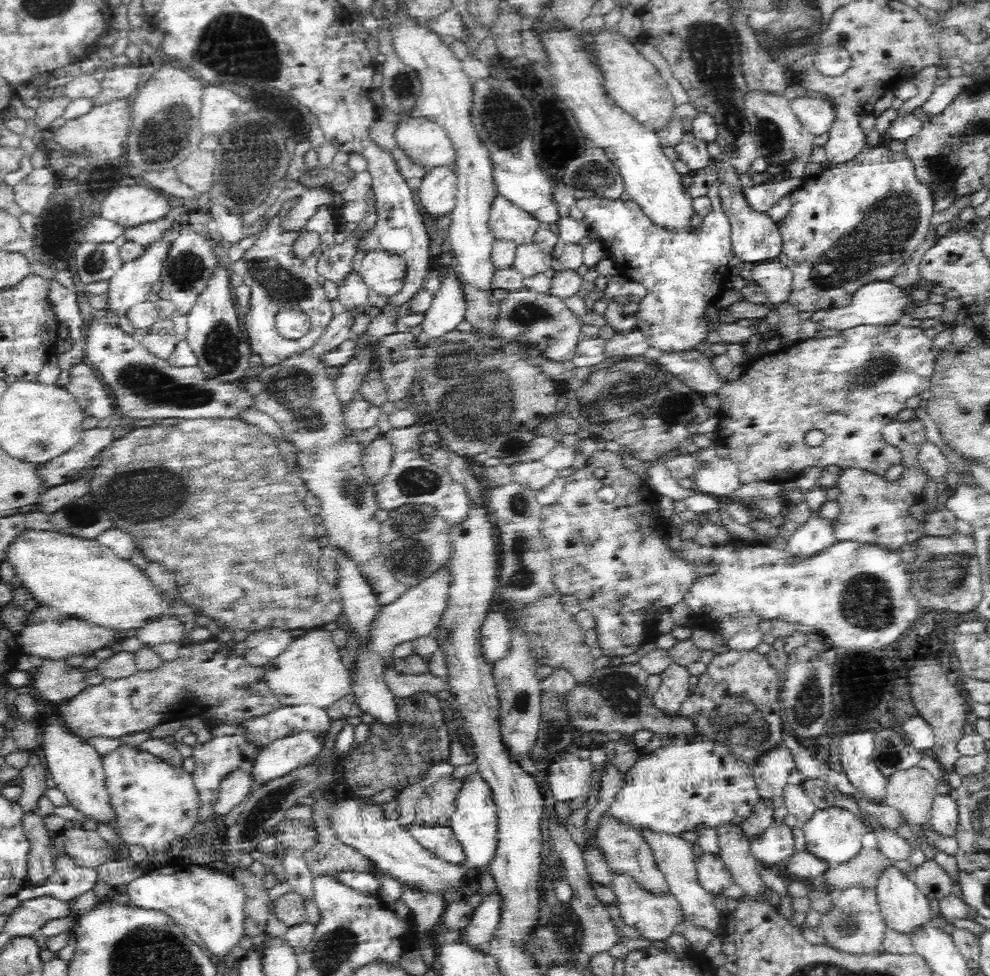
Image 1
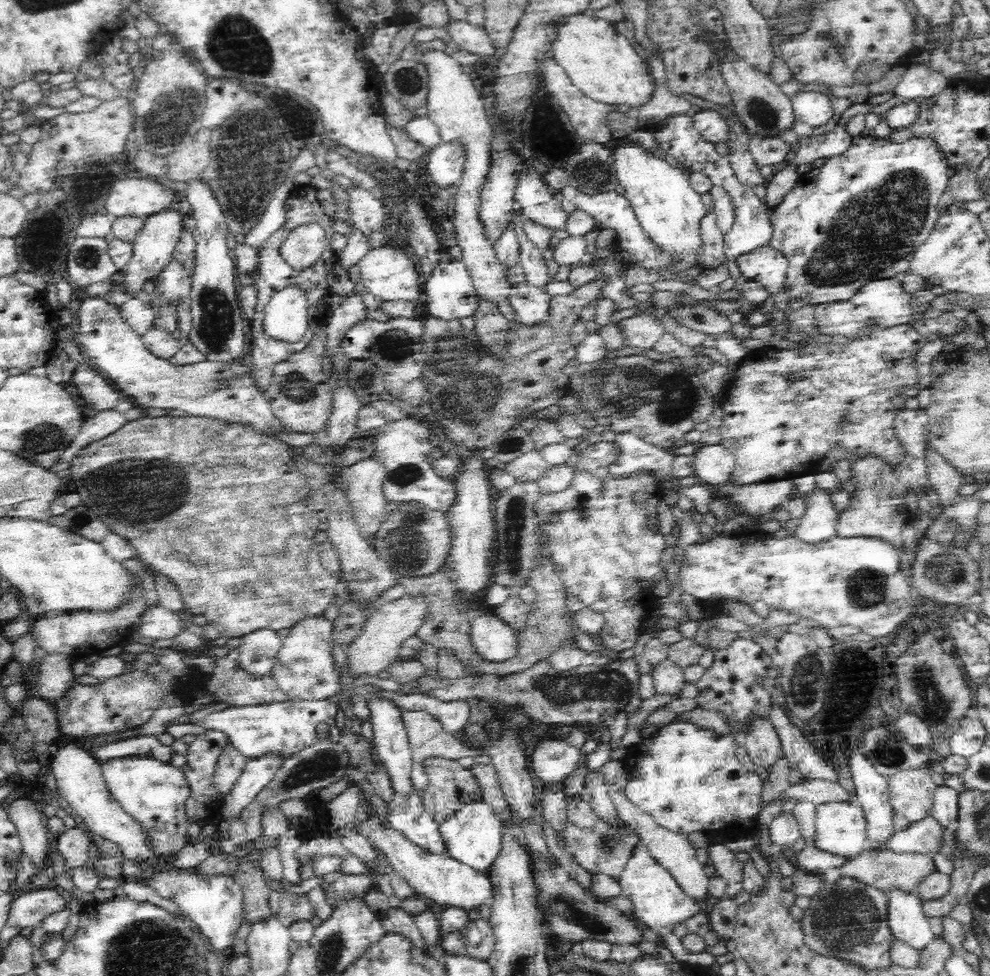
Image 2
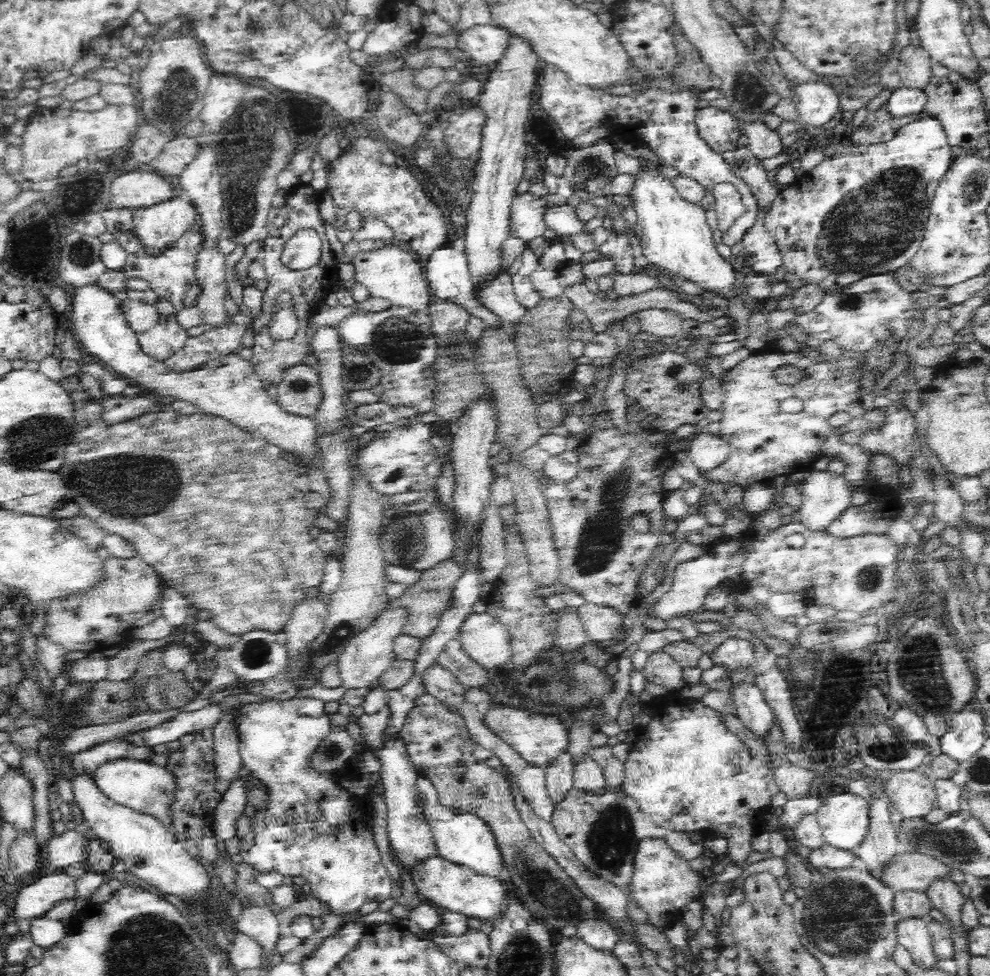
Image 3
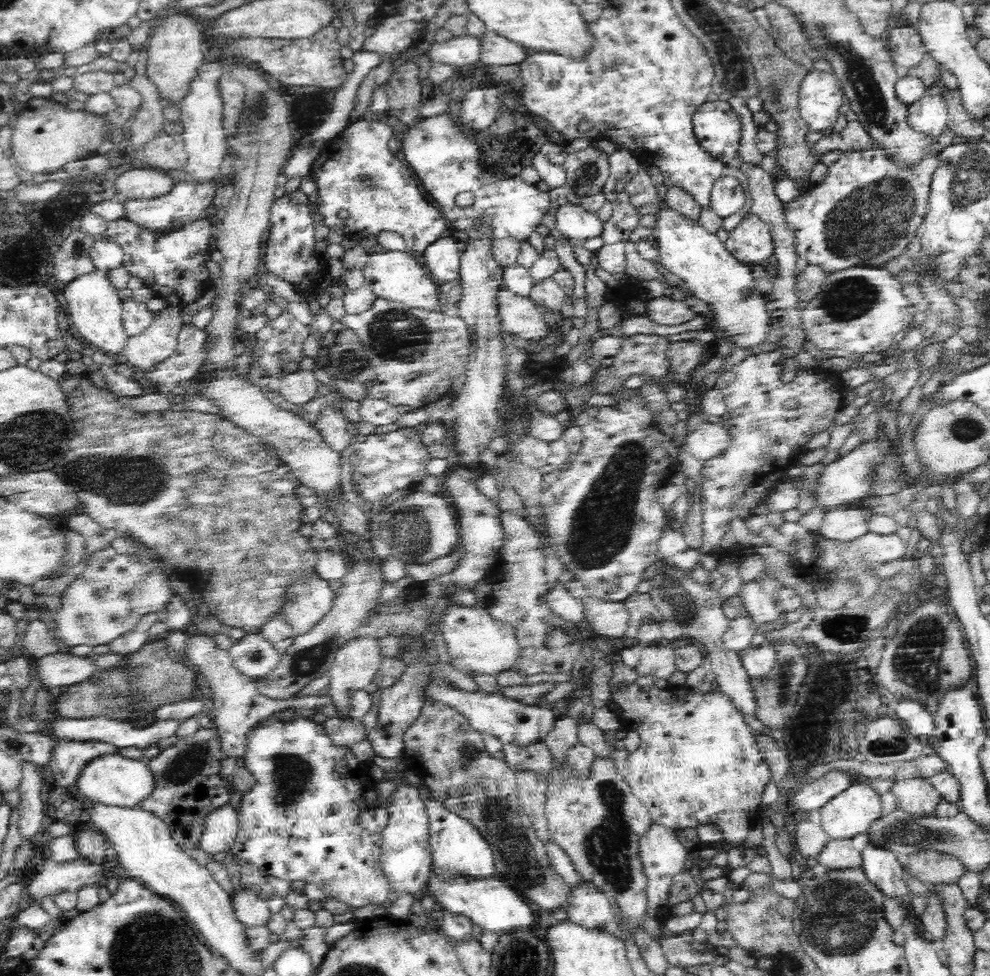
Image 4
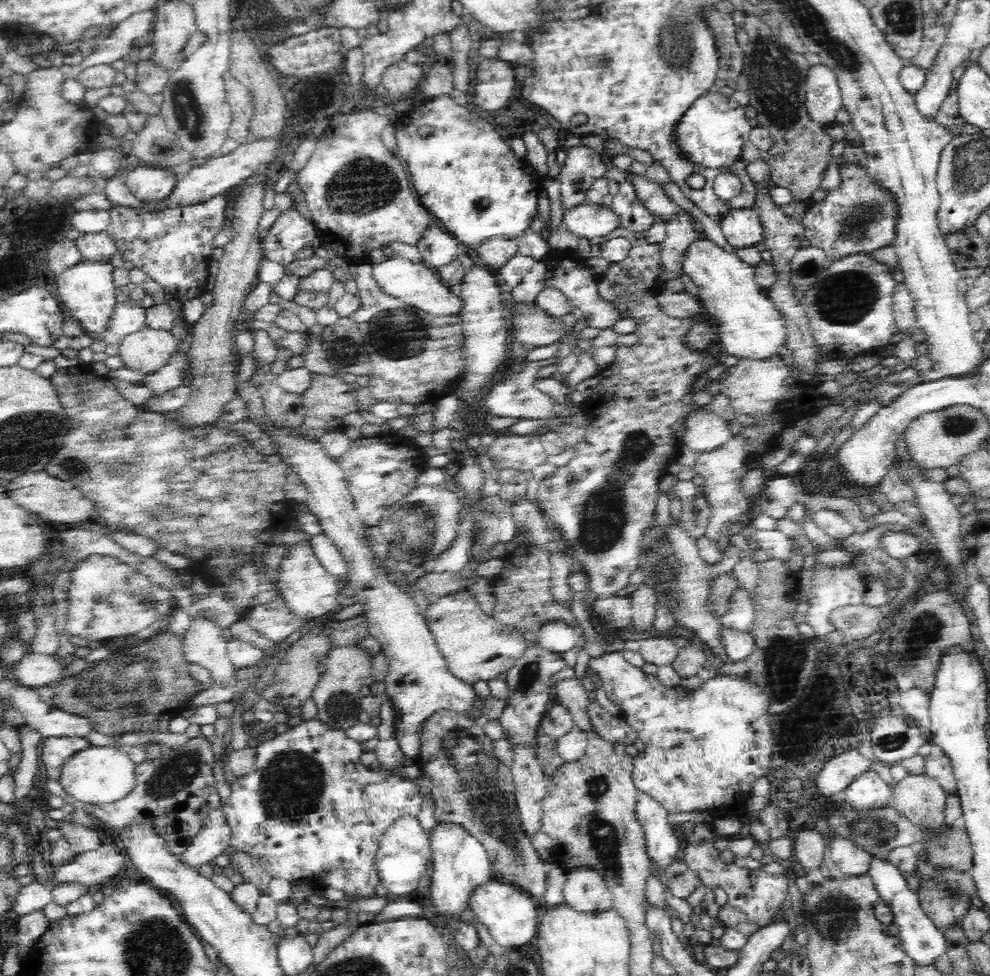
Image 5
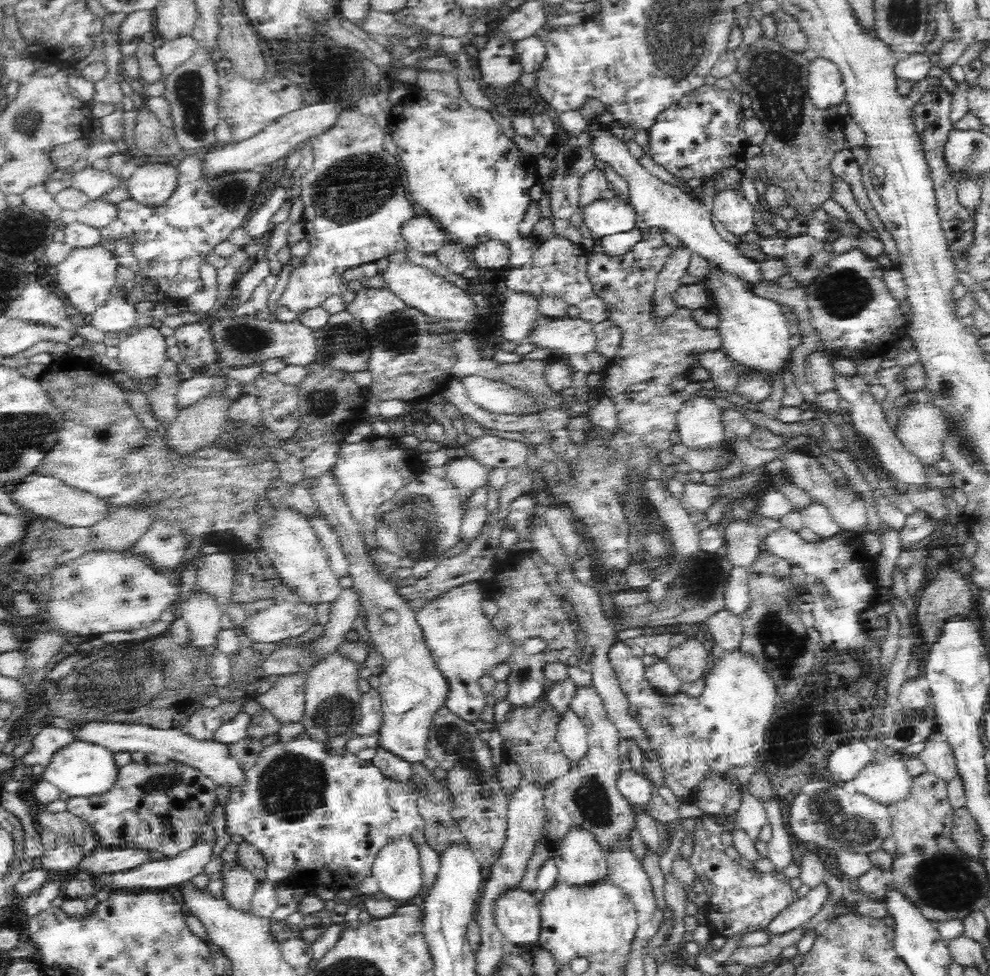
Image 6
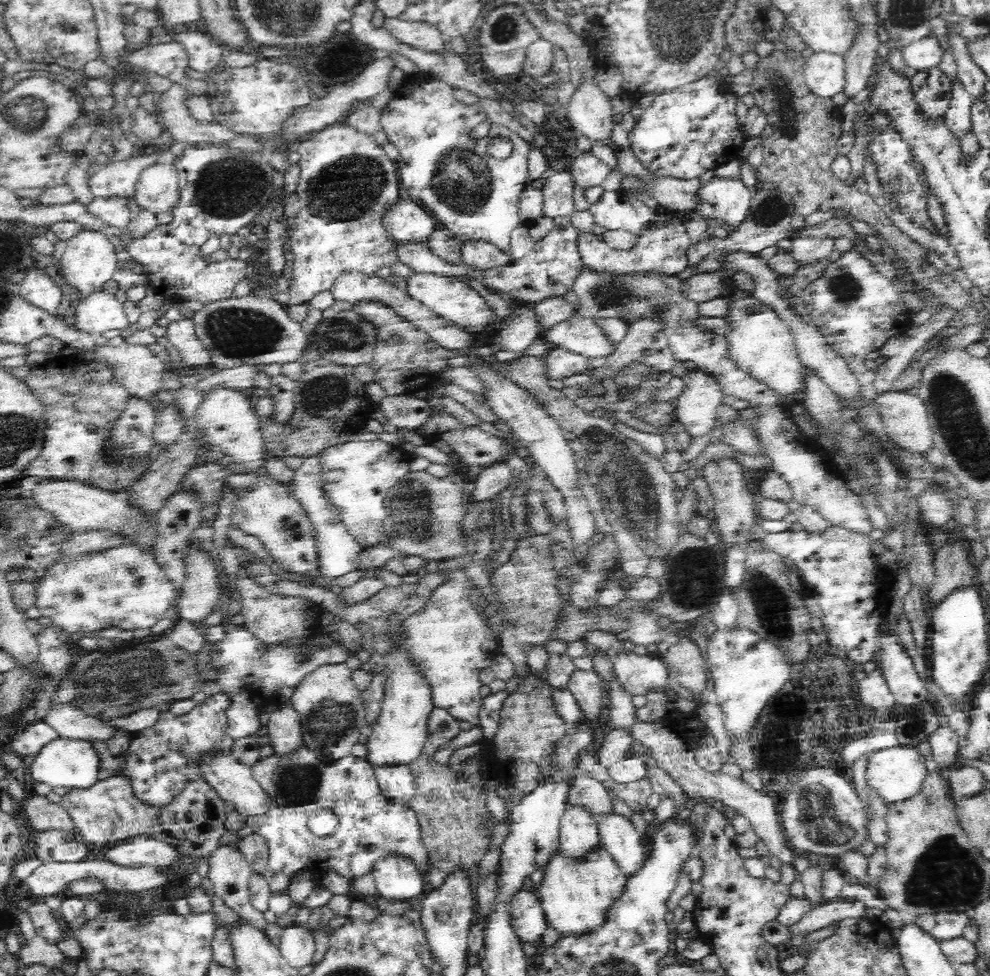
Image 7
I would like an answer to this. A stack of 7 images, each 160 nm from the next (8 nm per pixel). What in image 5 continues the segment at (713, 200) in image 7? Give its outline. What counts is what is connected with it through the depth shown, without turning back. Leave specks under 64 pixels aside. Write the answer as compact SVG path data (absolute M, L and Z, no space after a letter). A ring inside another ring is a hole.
M733 208L726 216L721 217L720 226L728 244L737 250L756 248L764 240L759 213L754 209Z

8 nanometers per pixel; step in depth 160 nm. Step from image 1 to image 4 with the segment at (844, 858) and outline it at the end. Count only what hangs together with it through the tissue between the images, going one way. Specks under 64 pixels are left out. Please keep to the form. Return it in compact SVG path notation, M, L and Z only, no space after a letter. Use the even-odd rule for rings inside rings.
M851 784L819 811L821 826L832 840L852 840L882 816L881 796L865 784Z

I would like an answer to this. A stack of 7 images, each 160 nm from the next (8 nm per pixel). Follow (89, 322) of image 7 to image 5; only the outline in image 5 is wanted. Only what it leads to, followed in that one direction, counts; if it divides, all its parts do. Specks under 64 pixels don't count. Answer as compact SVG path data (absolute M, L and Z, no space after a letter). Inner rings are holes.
M128 299L116 304L109 329L116 335L126 338L141 332L145 328L146 322L146 309L141 306L141 302L132 302Z

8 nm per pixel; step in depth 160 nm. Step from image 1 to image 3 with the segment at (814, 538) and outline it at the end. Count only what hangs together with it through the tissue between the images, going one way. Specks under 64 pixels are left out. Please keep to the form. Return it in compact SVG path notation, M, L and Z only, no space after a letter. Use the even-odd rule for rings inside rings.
M810 469L799 485L802 506L797 512L810 532L827 532L828 526L850 506L852 485L842 475Z

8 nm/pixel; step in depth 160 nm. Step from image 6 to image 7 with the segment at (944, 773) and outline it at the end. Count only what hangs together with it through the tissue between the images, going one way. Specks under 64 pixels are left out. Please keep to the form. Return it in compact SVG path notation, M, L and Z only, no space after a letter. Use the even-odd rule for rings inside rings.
M943 723L928 738L932 747L932 760L939 770L950 769L956 762L959 754L958 735L946 723Z

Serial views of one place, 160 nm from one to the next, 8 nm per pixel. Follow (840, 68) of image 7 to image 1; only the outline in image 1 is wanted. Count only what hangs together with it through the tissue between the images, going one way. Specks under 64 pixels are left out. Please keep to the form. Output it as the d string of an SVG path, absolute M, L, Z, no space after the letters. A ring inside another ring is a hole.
M805 95L790 100L789 105L801 122L801 126L810 135L824 136L829 133L835 116L828 102Z

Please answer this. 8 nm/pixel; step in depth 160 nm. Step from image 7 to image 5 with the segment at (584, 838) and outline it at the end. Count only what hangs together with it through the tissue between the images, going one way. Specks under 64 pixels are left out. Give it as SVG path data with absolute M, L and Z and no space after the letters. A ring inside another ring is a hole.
M593 868L568 870L563 894L566 905L576 913L602 915L613 910L612 894Z

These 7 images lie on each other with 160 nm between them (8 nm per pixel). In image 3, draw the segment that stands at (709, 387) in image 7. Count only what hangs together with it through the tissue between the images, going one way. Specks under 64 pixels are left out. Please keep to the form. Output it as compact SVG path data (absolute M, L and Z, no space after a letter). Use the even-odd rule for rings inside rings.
M701 432L690 437L690 439L692 443L686 451L692 462L703 473L716 470L728 460L731 448L719 434L713 435Z

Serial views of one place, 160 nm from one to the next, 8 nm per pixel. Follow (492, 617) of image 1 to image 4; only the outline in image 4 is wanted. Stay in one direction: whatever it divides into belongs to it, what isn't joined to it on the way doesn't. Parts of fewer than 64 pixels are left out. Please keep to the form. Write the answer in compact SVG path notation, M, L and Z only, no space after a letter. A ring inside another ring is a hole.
M486 605L476 608L452 606L440 624L440 631L446 639L450 655L454 657L452 666L466 674L476 671L497 676L510 669L519 655L519 640L516 640L515 628L492 618Z

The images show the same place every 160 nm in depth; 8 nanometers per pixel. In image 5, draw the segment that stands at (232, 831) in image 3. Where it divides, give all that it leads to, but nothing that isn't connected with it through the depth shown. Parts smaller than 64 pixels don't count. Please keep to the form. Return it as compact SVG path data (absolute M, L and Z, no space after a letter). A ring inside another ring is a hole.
M222 808L208 812L202 830L192 838L191 846L179 855L180 859L202 870L202 866L209 866L224 850L230 851L231 833L228 815Z

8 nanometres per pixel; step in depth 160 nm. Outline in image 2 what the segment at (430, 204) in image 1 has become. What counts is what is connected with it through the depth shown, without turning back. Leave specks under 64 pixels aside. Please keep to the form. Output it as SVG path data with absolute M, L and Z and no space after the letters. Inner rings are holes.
M443 142L425 158L427 166L424 171L436 188L448 190L459 183L464 170L464 155L459 144Z

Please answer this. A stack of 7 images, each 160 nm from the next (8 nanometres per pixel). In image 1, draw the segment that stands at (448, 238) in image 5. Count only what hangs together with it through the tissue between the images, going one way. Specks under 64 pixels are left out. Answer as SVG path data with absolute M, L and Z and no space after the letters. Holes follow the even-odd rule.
M448 268L442 271L442 287L434 296L432 307L420 324L424 342L434 342L446 336L465 320L466 301L457 270Z

